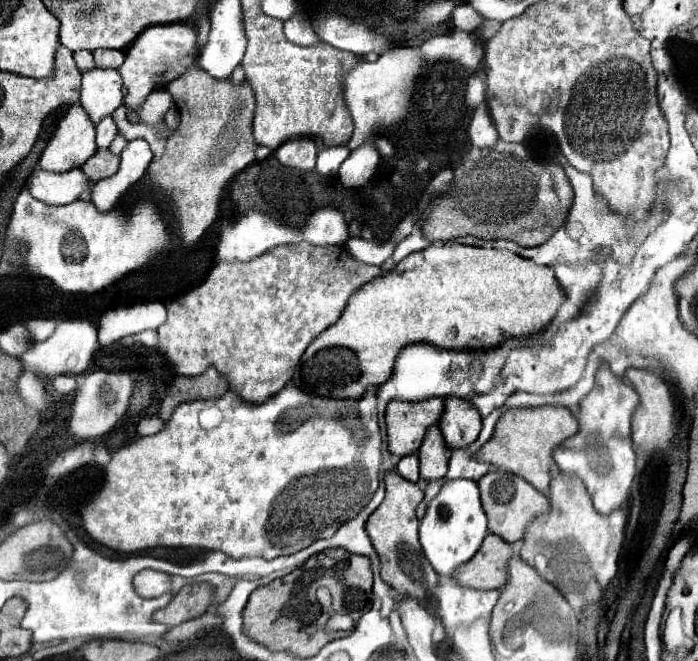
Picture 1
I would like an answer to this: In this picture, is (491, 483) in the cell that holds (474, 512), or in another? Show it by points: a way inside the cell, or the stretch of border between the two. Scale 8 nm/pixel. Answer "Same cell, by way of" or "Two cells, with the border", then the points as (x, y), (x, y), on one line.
Two cells, with the border (477, 481), (480, 489), (482, 504), (484, 510), (486, 511), (486, 516), (488, 517), (488, 526), (491, 533)

